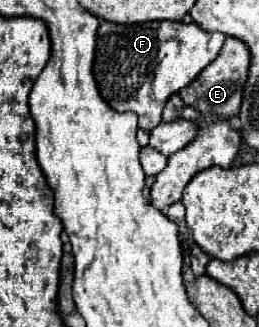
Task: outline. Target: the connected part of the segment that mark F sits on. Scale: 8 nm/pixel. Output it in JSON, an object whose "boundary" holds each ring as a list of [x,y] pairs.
{"boundary":[[[101,22],[97,30],[93,76],[101,98],[115,112],[135,112],[139,116],[139,128],[151,130],[161,122],[161,110],[169,96],[189,86],[199,72],[213,62],[223,42],[225,36],[221,32],[205,32],[193,22]]]}

